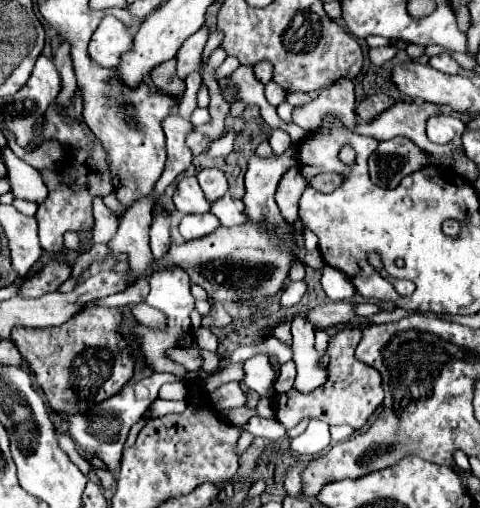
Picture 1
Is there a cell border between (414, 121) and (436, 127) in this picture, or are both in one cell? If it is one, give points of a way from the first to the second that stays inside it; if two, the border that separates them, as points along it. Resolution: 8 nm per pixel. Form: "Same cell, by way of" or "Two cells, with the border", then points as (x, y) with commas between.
Two cells, with the border (439, 112), (438, 114), (433, 115), (426, 122), (426, 132), (429, 136), (429, 139), (434, 144), (441, 145), (457, 141)

